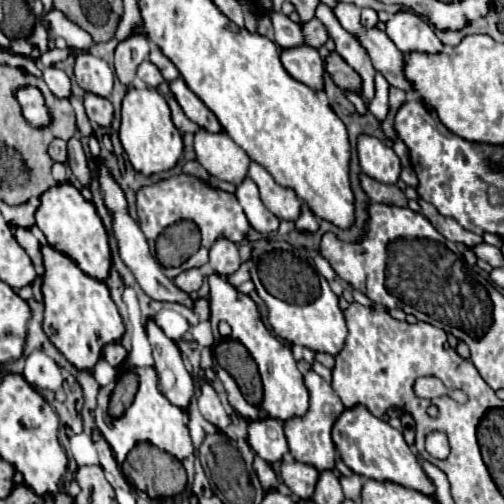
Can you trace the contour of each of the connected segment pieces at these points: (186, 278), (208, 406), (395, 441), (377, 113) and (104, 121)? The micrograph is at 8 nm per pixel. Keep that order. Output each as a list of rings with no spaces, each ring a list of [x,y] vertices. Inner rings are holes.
[[[200,269],[182,271],[182,273],[174,279],[174,283],[176,283],[182,291],[186,291],[186,293],[196,293],[196,291],[200,289],[200,285],[202,285],[202,271],[200,271]]]
[[[200,381],[200,389],[202,389],[202,397],[198,399],[198,407],[200,407],[200,413],[210,421],[214,423],[220,431],[224,431],[228,425],[230,425],[230,417],[228,413],[224,411],[216,391],[212,389],[212,385],[208,385],[206,381]]]
[[[354,407],[346,409],[334,429],[332,439],[336,443],[336,449],[340,453],[340,459],[358,475],[364,475],[368,479],[376,481],[392,481],[408,489],[416,489],[428,497],[434,497],[434,483],[430,483],[430,477],[422,471],[422,465],[418,463],[418,457],[410,451],[406,445],[402,433],[394,427],[390,427],[386,421],[374,417],[366,407]]]
[[[376,73],[376,97],[370,101],[368,109],[378,123],[384,123],[388,115],[388,81],[382,73]]]
[[[86,93],[84,97],[84,107],[86,107],[86,115],[94,125],[100,127],[110,127],[112,119],[114,119],[114,107],[108,99],[98,97],[94,93]]]

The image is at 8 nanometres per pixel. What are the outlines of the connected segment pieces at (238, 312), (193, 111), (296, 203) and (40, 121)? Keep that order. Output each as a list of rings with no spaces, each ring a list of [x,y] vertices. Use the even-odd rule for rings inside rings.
[[[210,275],[210,324],[214,336],[221,336],[218,331],[219,323],[226,321],[232,327],[231,339],[240,341],[250,355],[254,357],[258,369],[260,369],[260,377],[262,377],[262,385],[264,385],[264,397],[262,397],[262,409],[256,405],[250,405],[243,397],[235,380],[226,370],[215,363],[216,375],[224,385],[230,405],[239,413],[242,413],[246,419],[260,419],[264,415],[286,421],[290,417],[298,417],[304,415],[308,411],[308,389],[304,385],[302,373],[298,371],[296,359],[292,357],[290,347],[286,347],[282,341],[278,341],[268,327],[262,321],[262,315],[258,311],[258,305],[244,293],[240,293],[236,287],[232,287],[226,279],[222,279],[220,275]]]
[[[184,79],[172,81],[170,89],[172,89],[176,101],[180,103],[180,107],[184,109],[184,113],[186,113],[188,119],[192,119],[194,123],[198,123],[206,131],[214,131],[214,133],[224,131],[222,125],[218,123],[216,115],[194,95],[194,91],[190,91],[190,87],[186,87]]]
[[[250,163],[250,171],[248,177],[258,185],[260,195],[262,195],[262,203],[280,219],[280,221],[296,221],[300,215],[300,207],[302,201],[296,197],[296,193],[292,189],[284,189],[280,187],[272,175],[258,163]]]
[[[18,87],[16,89],[16,99],[22,107],[24,119],[32,127],[48,127],[52,123],[50,109],[46,107],[42,91],[38,87]]]

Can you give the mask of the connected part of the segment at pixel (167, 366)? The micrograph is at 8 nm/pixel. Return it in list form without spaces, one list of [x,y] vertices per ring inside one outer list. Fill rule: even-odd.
[[[148,321],[146,333],[154,351],[154,361],[156,361],[154,367],[162,377],[162,381],[166,381],[164,387],[160,387],[160,391],[168,397],[172,405],[188,409],[190,399],[194,395],[194,381],[184,367],[180,349],[172,339],[164,335],[164,331],[154,321]]]

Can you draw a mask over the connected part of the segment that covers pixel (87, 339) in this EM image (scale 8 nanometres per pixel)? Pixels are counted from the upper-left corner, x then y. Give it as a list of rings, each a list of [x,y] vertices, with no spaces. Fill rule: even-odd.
[[[42,245],[44,255],[44,333],[58,347],[58,351],[80,371],[96,365],[102,357],[102,347],[120,341],[124,335],[124,323],[116,303],[104,281],[86,275],[72,259],[62,255],[50,245]]]

